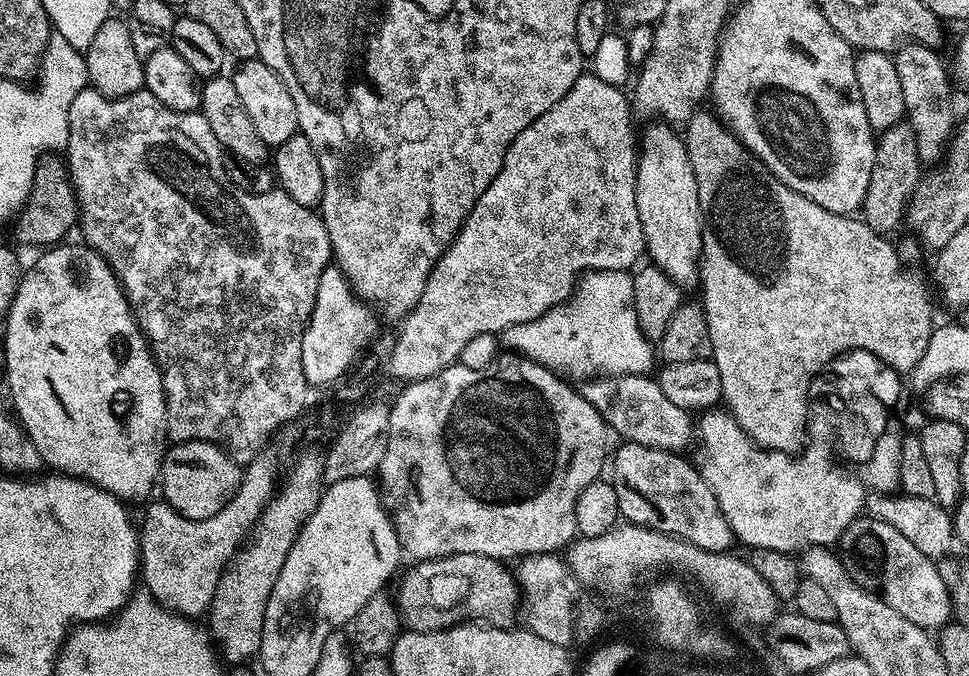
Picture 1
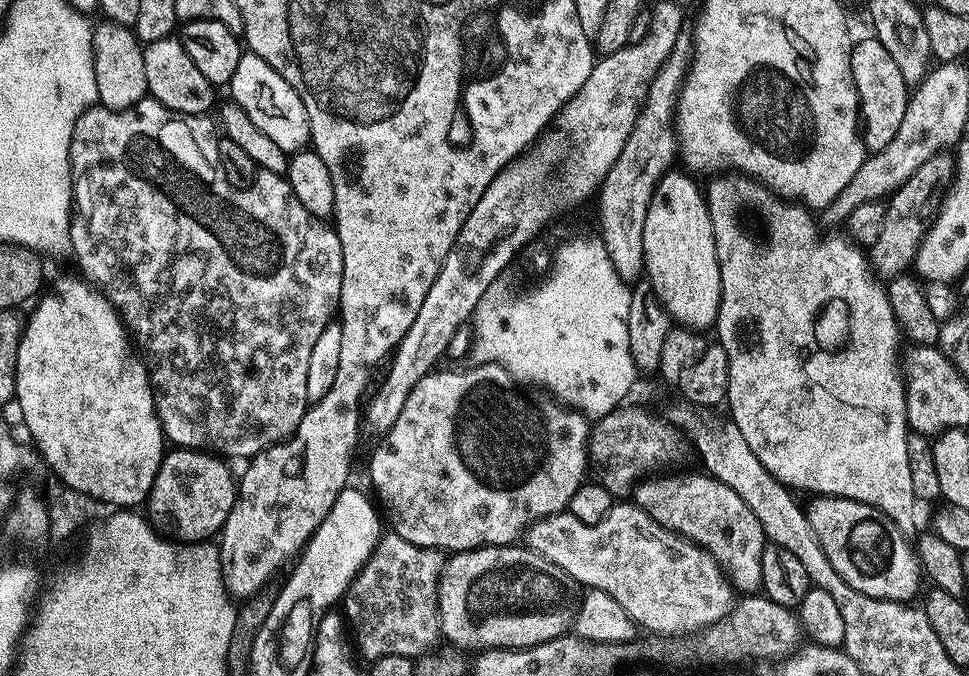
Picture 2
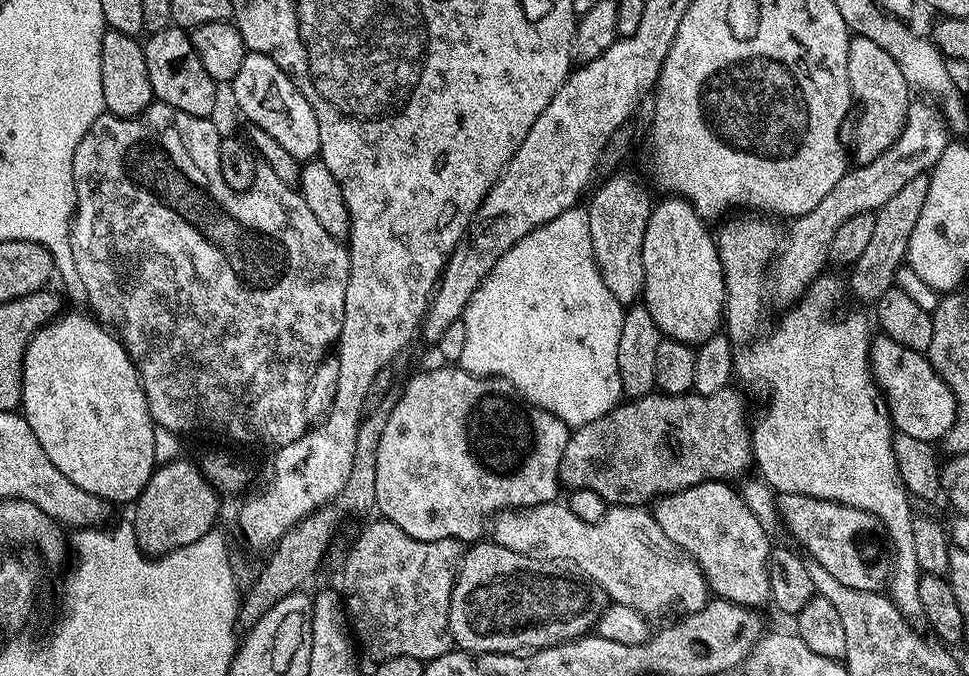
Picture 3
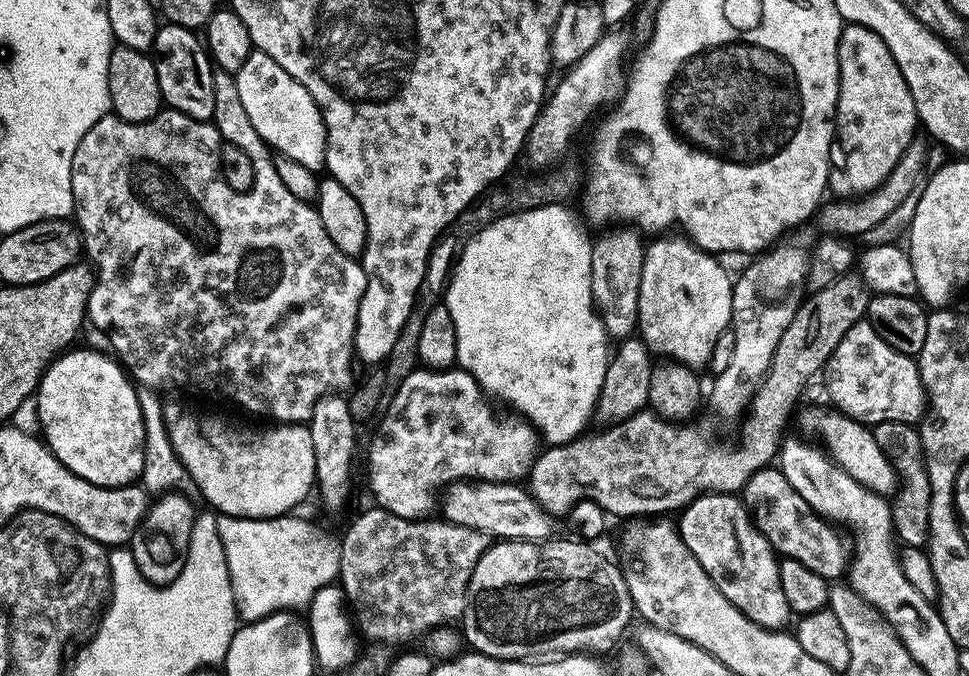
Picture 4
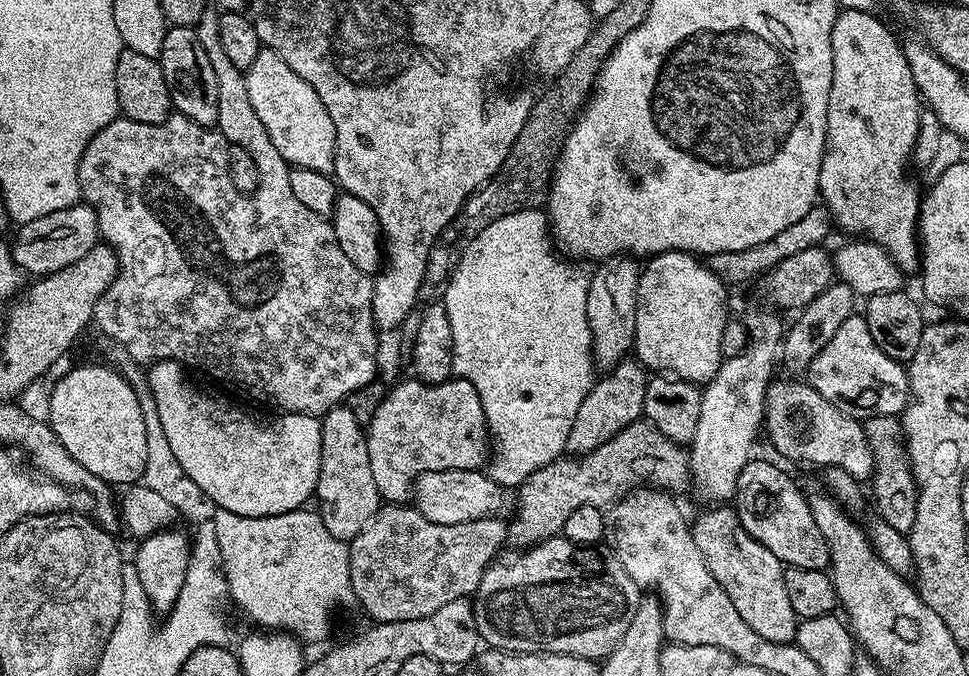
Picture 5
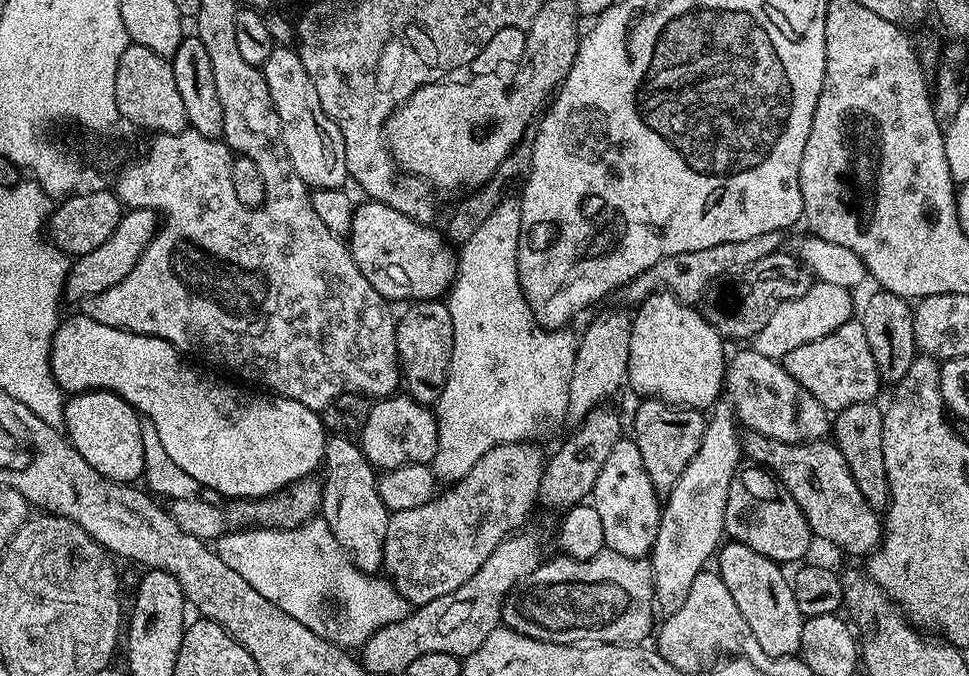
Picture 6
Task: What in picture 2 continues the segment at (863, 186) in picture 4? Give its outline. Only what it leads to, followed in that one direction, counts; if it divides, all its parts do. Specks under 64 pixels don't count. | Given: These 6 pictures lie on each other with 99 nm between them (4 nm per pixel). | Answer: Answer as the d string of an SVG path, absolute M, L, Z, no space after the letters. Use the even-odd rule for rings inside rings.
M875 38L857 39L853 43L850 66L856 93L860 95L865 149L869 153L881 152L886 146L890 146L890 142L894 142L894 134L898 134L898 126L902 126L902 114L906 114L910 99L910 85L902 78L894 58L890 58L890 53L886 51L886 46L882 46L882 42Z

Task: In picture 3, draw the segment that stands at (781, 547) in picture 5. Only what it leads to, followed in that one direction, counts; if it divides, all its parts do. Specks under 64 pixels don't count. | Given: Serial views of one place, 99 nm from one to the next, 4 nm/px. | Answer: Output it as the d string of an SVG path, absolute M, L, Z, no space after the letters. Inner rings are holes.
M793 492L779 497L778 507L783 527L801 544L811 559L817 560L842 586L867 592L881 591L887 585L894 563L888 531L874 514L833 500L819 500Z

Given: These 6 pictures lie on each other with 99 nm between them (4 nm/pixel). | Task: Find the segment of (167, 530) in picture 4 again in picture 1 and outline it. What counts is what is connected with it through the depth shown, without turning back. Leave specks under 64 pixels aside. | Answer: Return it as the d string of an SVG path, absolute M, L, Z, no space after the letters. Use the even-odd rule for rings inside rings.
M191 440L185 444L173 443L160 462L159 491L164 491L163 503L191 520L205 520L232 501L240 489L241 465L235 464L219 444Z

